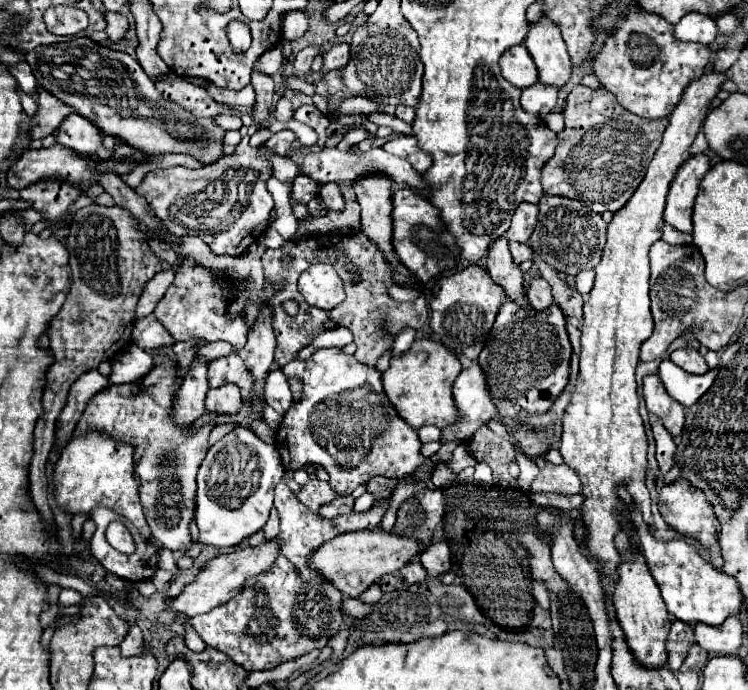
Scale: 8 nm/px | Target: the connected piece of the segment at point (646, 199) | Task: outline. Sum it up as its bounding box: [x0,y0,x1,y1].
[561,73,727,583]

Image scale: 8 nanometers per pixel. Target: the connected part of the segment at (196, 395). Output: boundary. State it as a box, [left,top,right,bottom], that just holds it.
[173,357,209,425]

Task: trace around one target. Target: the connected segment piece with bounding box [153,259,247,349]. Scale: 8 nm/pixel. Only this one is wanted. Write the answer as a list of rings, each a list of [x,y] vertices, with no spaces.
[[[181,259],[179,271],[175,273],[175,281],[171,283],[163,299],[157,303],[153,315],[175,341],[187,341],[191,337],[203,337],[207,341],[223,339],[231,343],[235,349],[239,349],[247,341],[247,327],[241,317],[235,321],[227,319],[225,309],[229,299],[233,299],[233,291],[223,277],[201,267],[193,259]]]

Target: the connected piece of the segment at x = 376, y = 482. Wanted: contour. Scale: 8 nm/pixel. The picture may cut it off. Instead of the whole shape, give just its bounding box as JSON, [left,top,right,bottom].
[367,477,397,501]

